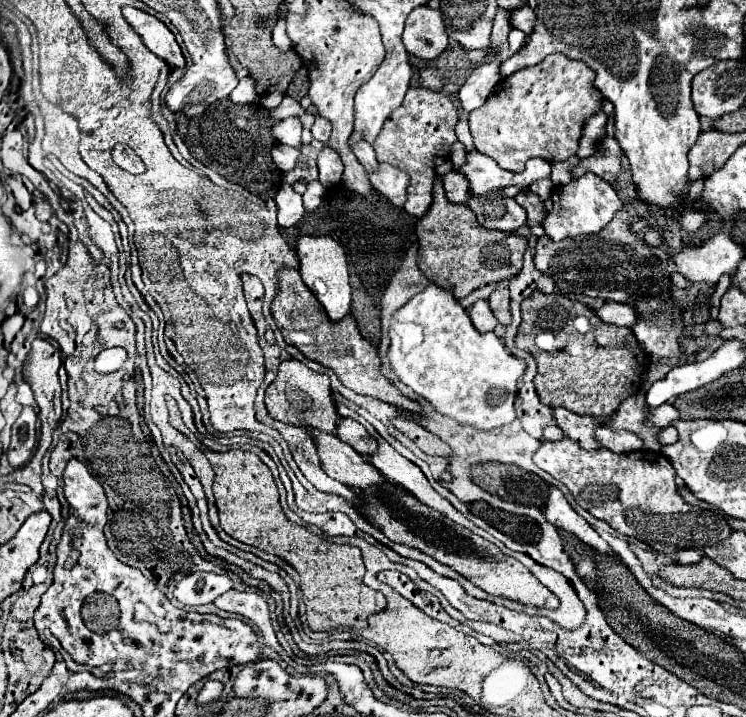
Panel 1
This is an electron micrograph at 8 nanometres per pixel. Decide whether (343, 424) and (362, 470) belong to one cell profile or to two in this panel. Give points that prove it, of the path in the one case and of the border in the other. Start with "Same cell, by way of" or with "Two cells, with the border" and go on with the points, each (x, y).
Two cells, with the border (334, 432), (344, 443), (347, 443), (360, 455), (367, 458)

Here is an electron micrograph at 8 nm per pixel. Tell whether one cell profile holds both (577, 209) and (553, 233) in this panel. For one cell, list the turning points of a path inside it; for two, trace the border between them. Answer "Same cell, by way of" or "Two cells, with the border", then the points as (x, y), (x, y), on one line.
Same cell, by way of (561, 219)

